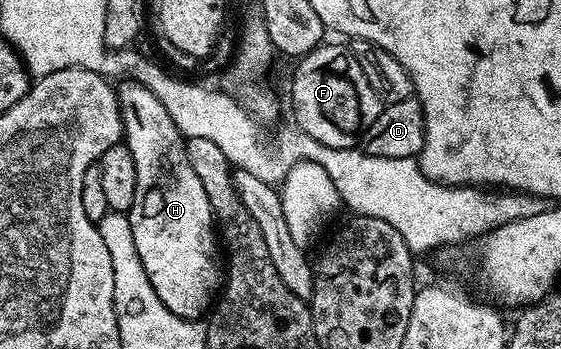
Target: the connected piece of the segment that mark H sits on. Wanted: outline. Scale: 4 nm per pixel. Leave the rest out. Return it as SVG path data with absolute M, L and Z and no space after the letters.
M126 79L118 82L117 92L125 144L137 171L135 198L129 214L137 255L149 283L153 283L153 291L157 291L157 299L161 299L161 303L165 303L173 315L186 321L199 321L202 313L206 314L216 304L225 285L225 265L221 260L221 245L213 228L209 195L205 195L205 187L201 187L201 179L197 179L197 171L193 171L187 159L185 138L174 125L169 111L165 111L161 99L157 99L149 87Z

